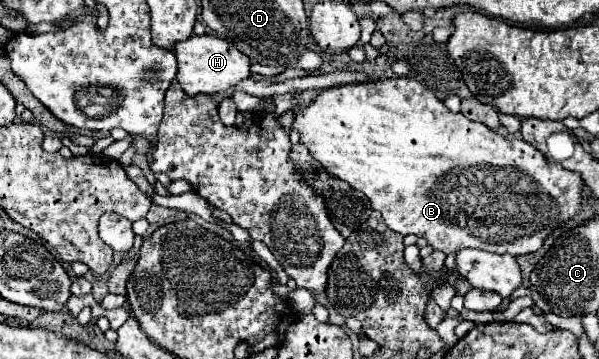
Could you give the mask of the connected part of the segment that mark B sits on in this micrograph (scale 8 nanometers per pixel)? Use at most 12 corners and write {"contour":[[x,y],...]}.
{"contour":[[417,80],[331,86],[291,128],[387,226],[535,252],[583,178]]}

